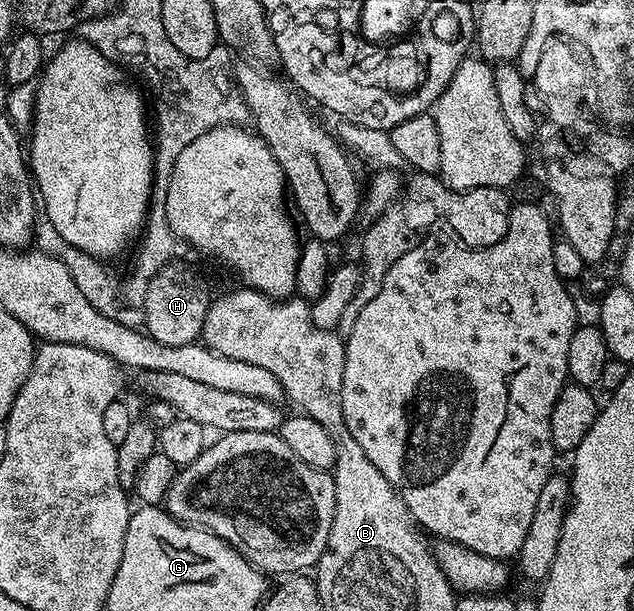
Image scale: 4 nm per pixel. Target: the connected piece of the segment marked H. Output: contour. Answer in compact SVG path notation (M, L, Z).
M177 259L164 264L143 290L145 332L168 346L193 344L203 334L205 315L210 304L205 283L182 261Z

